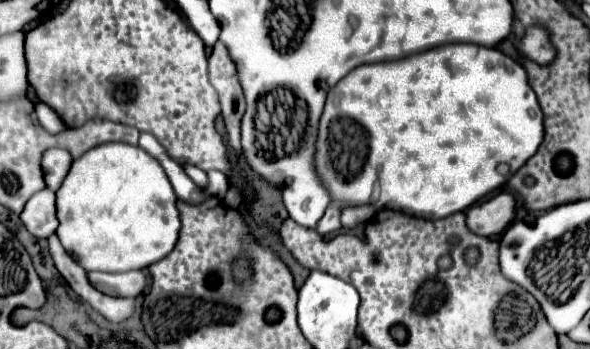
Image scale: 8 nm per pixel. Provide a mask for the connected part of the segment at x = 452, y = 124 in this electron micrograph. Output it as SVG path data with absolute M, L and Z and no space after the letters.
M455 43L455 45L441 45L423 53L415 53L405 59L397 61L383 61L383 63L373 63L373 65L361 65L353 69L349 75L345 75L337 85L335 93L333 89L327 95L325 111L319 123L319 139L317 139L317 153L315 153L315 165L317 171L329 189L333 201L327 207L323 219L315 227L319 235L327 235L331 231L339 229L339 215L343 207L351 205L375 205L379 211L381 209L393 209L393 211L403 211L407 215L423 217L423 219L443 219L449 217L457 211L463 211L483 199L487 193L495 191L497 187L505 185L511 175L515 175L529 157L533 157L543 141L543 113L537 103L535 91L529 87L527 73L525 69L513 61L511 57L503 55L499 49L489 49L489 47L479 47L471 43Z

